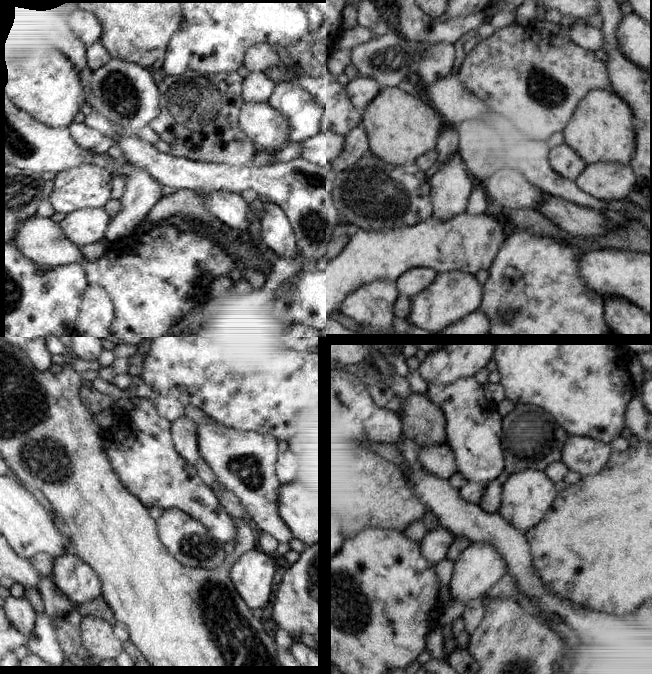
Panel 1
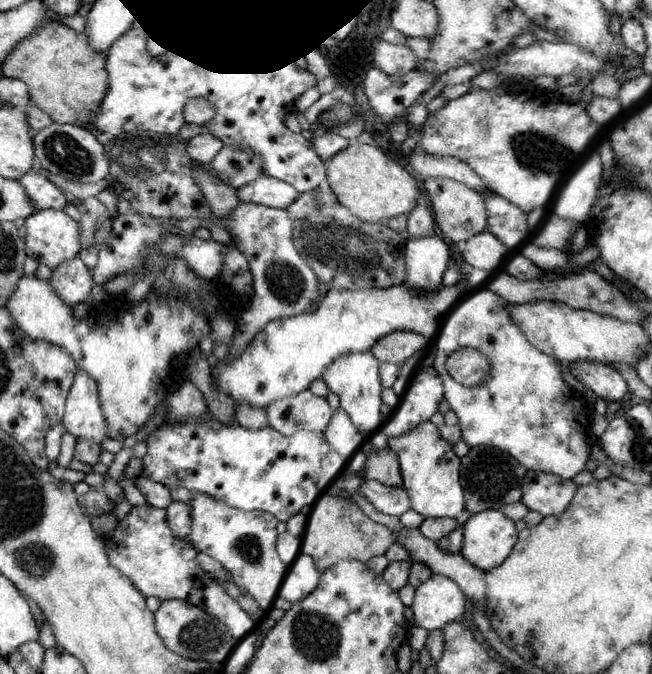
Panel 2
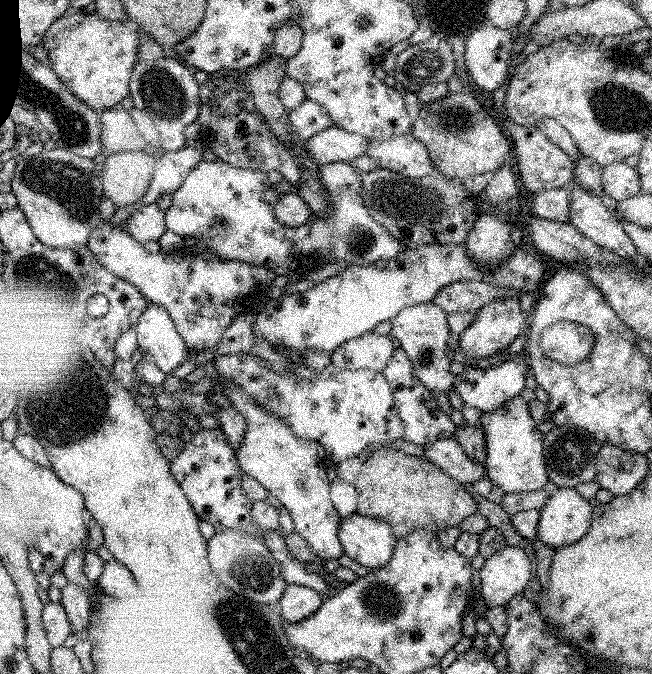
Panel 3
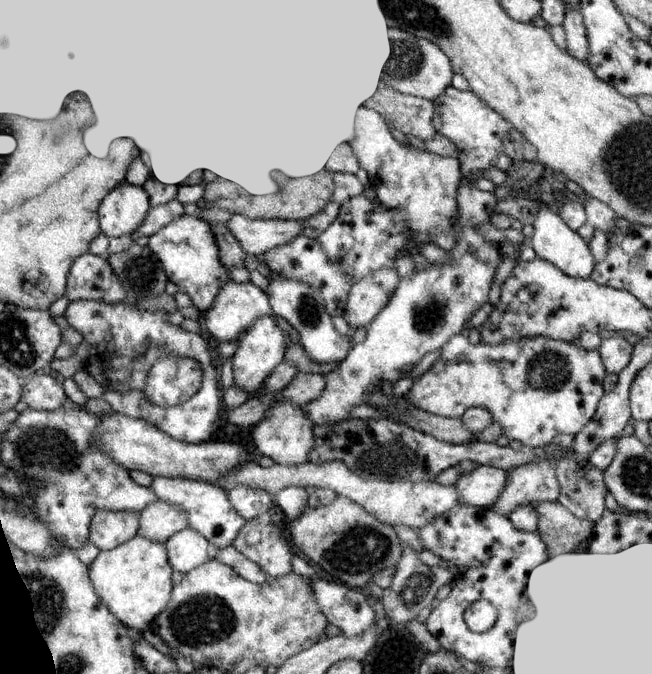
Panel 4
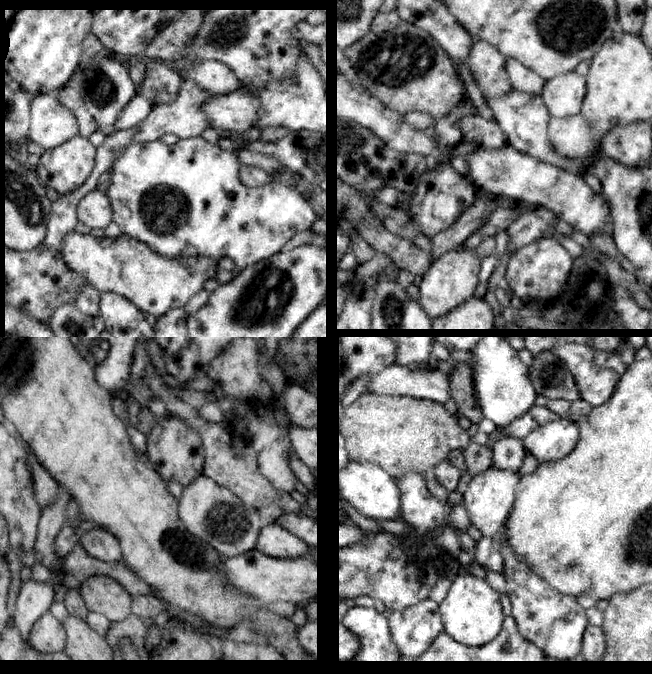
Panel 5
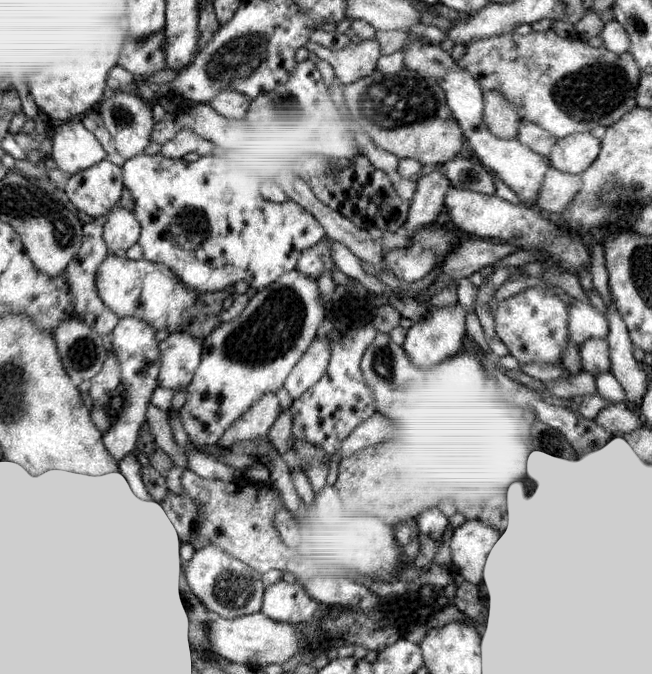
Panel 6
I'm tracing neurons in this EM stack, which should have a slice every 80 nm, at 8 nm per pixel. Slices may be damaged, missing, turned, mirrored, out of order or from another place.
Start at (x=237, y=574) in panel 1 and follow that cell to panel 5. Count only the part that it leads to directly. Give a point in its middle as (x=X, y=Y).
(x=277, y=542)

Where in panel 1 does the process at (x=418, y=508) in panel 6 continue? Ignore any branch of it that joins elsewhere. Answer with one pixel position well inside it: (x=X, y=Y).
(x=363, y=491)

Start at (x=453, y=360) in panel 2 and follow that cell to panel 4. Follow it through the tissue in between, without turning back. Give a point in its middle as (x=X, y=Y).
(x=171, y=380)

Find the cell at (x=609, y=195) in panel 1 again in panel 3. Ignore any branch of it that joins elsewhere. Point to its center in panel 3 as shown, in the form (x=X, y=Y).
(x=646, y=211)

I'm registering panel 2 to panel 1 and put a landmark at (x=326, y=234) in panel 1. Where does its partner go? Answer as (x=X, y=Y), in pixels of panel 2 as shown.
(x=296, y=288)

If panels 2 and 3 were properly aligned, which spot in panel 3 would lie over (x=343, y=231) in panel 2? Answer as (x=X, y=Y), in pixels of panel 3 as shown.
(x=420, y=187)

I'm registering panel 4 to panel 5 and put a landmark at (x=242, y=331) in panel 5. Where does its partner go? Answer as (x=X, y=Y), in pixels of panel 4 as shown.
(x=444, y=268)

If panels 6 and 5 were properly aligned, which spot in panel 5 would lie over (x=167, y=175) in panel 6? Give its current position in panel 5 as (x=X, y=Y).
(x=144, y=155)

